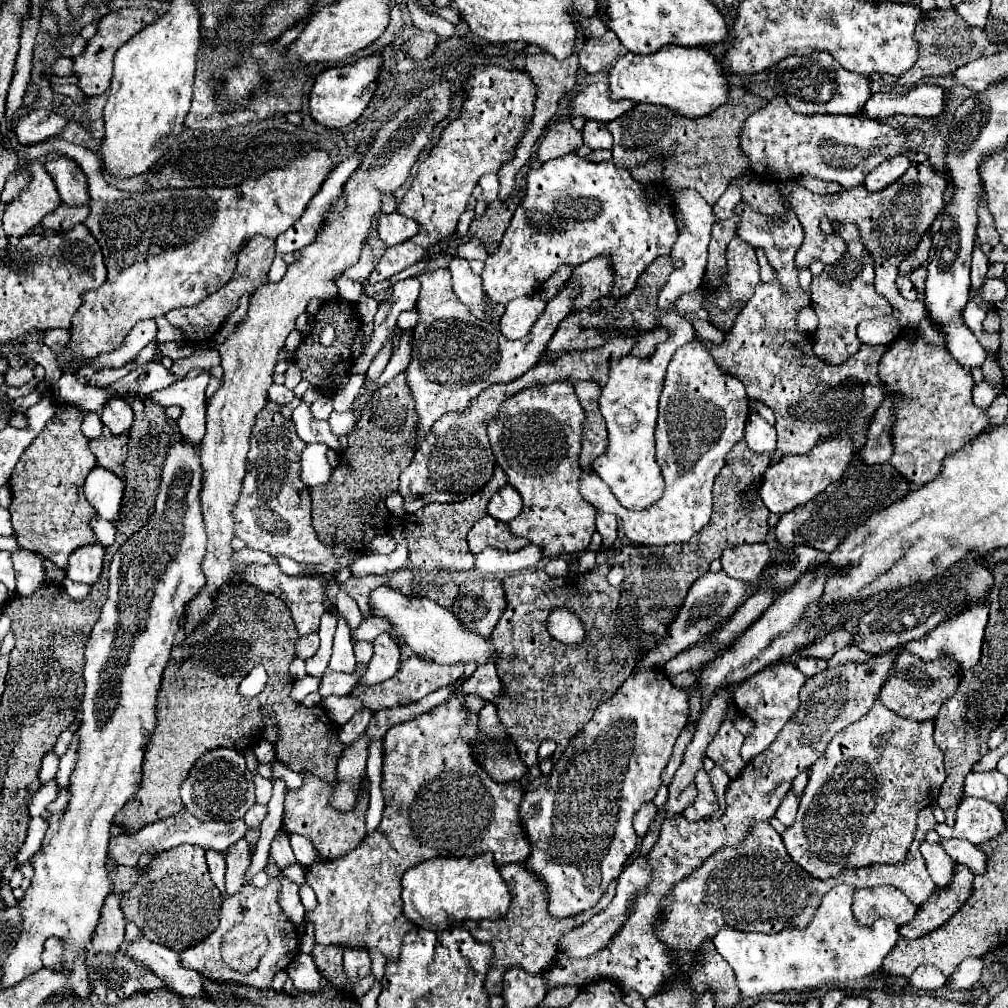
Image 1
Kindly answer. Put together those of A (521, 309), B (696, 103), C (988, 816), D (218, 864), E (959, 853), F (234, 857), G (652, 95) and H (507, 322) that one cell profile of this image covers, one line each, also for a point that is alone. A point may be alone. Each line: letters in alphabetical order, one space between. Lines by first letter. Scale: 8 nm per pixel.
A H
B G
C
D
E
F

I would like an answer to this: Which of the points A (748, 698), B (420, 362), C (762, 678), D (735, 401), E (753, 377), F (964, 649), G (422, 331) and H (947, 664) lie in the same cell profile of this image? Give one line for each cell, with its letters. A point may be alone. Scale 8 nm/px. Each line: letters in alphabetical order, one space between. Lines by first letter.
A C
B G
D
E
F
H

